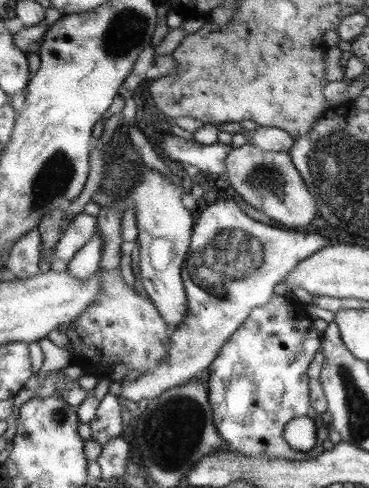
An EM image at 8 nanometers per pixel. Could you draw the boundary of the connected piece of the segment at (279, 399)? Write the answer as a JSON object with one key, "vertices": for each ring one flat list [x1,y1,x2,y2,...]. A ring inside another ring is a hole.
{"vertices":[[274,295,266,305,255,308,245,322,241,324,241,327,229,337,229,340,227,340,221,348,219,348,219,354,215,356,215,360,213,360,209,366,211,376,208,382,209,406,213,409,213,423,215,423,215,427,217,427,219,435,223,437,223,440,230,447,230,450,243,452,245,456,269,456,269,458,273,459,283,458,285,460,297,462,299,462,299,460,303,461,317,458,324,451,323,442,329,439,330,426,328,422,323,420,323,415,317,413,317,411,313,409,313,406,311,406,310,389,308,386,309,377,307,376,309,364,311,364,315,352,321,348,321,343,322,332,319,332,319,330,314,328,313,320,305,313,305,305,299,304,295,300,290,300,285,296],[303,415,313,418,315,425,317,425,317,444,315,444,315,448,311,448,309,452,299,452,299,450,293,450,293,448,287,444,287,440,285,440,285,437,283,436,285,425,287,425,291,419]]}

